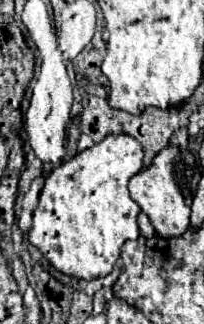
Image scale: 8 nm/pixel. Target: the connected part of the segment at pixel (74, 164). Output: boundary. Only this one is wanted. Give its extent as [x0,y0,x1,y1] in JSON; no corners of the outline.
[27,134,143,280]

